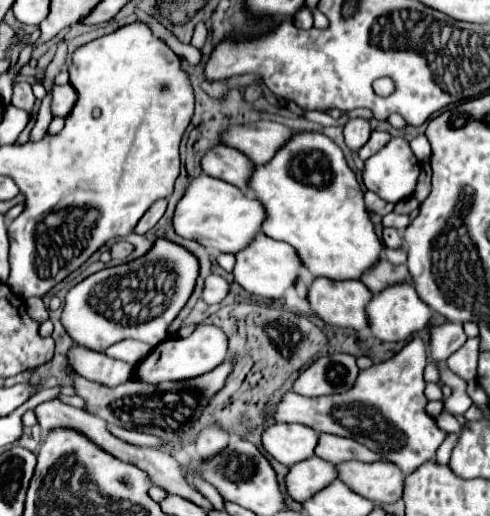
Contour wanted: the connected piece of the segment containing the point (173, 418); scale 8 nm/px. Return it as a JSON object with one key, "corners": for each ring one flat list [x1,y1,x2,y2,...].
{"corners":[[225,360,215,370,193,378,185,382,165,382,165,384,137,384,137,382,125,382,119,386,105,386,91,380,81,378,79,374,73,374,73,388,75,394,85,400,85,410,89,414,95,414,103,418,109,424,121,426,125,430,137,430,145,434,153,434,159,438,173,438,177,432,183,432,183,426,191,426,199,420,203,408,211,400,211,396,223,388,227,376,231,372,231,360]]}

